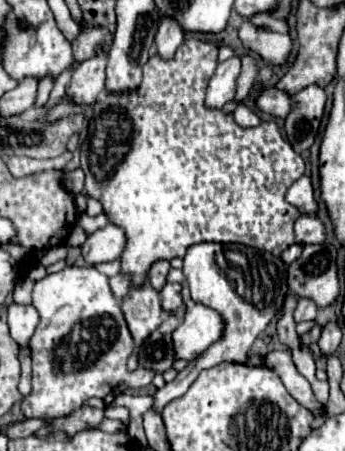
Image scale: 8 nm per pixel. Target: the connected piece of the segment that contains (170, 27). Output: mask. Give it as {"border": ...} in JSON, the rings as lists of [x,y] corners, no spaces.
{"border":[[[163,19],[155,33],[155,53],[161,59],[171,59],[177,47],[183,43],[183,29],[173,19]]]}

